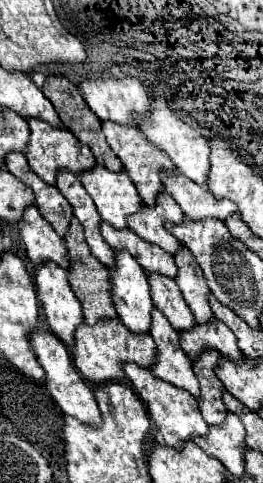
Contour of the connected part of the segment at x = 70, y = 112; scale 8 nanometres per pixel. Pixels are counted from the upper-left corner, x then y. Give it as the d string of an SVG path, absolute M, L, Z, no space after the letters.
M47 76L45 84L43 84L43 94L49 102L53 102L53 108L57 110L61 122L65 128L69 128L81 142L85 142L91 152L95 154L95 162L97 164L103 164L107 166L111 172L123 172L123 166L119 162L119 158L115 156L115 152L107 146L105 138L103 138L103 132L101 132L101 120L95 116L95 112L91 112L91 108L87 106L87 102L83 100L79 88L75 84L71 84L65 76Z

